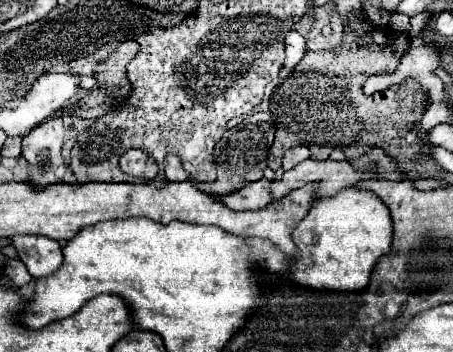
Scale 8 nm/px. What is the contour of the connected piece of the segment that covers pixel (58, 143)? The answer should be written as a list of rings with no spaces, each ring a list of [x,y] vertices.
[[[61,110],[55,111],[49,118],[22,139],[22,155],[28,161],[26,183],[30,183],[34,189],[62,181],[78,183],[62,159],[64,127]]]

